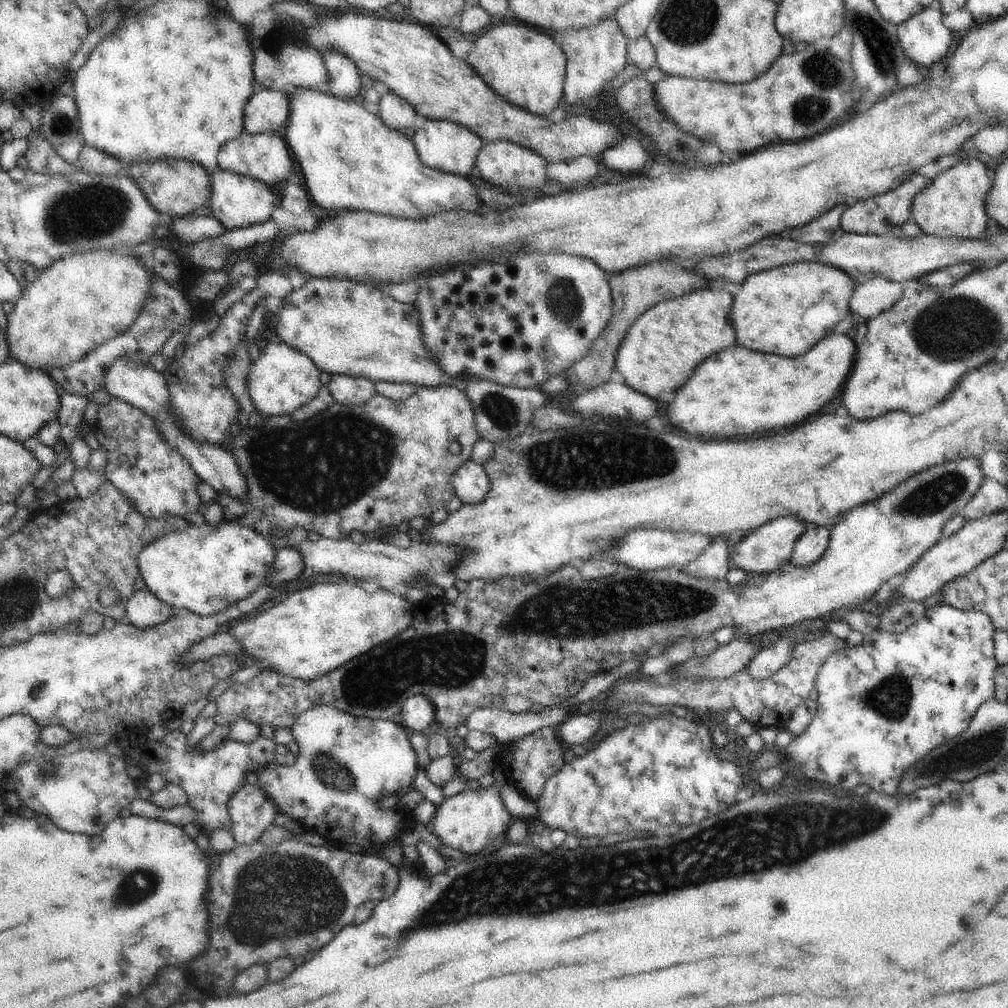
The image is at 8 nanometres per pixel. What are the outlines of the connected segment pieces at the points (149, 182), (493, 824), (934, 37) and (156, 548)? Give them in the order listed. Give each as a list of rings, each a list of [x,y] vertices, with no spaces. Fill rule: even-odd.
[[[170,157],[147,163],[134,163],[127,176],[135,180],[151,206],[167,219],[182,218],[202,211],[211,197],[211,174],[204,166],[194,161]]]
[[[496,769],[492,772],[493,784],[491,787],[470,791],[468,788],[464,792],[448,797],[436,809],[432,822],[432,834],[435,834],[444,846],[450,846],[454,850],[460,850],[464,854],[478,855],[492,840],[500,834],[507,834],[508,826],[512,823],[512,818],[499,796],[499,790],[505,784],[505,775],[502,770]]]
[[[936,4],[926,7],[906,22],[897,25],[897,37],[905,56],[917,65],[928,66],[928,68],[938,64],[946,56],[953,41],[953,32],[944,25],[943,20],[944,14]]]
[[[225,521],[219,527],[206,522],[200,527],[189,524],[183,531],[172,528],[161,539],[144,547],[137,558],[141,574],[139,585],[146,587],[156,598],[177,610],[193,612],[203,617],[214,616],[256,592],[267,578],[276,555],[277,550],[269,536],[252,528],[241,527],[238,523]]]

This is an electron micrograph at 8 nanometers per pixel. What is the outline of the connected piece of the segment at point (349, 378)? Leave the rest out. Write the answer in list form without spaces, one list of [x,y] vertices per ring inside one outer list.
[[[340,373],[331,375],[331,382],[326,386],[335,402],[341,405],[358,406],[368,402],[377,393],[375,382],[370,379]]]

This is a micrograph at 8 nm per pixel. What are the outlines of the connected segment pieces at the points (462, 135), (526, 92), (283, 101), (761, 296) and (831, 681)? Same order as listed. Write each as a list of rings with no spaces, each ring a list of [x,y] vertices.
[[[424,118],[419,119],[416,125],[413,141],[420,160],[426,166],[463,177],[470,176],[476,168],[478,153],[484,145],[484,141],[468,127],[450,121],[431,121]]]
[[[496,21],[487,30],[479,34],[477,40],[473,42],[472,50],[464,60],[506,102],[512,103],[514,106],[520,107],[537,117],[549,117],[560,104],[560,100],[562,100],[565,68],[567,67],[566,55],[562,47],[552,40],[550,36],[538,32],[534,27],[528,27],[520,23],[503,25],[500,21]]]
[[[264,89],[254,93],[246,103],[243,113],[243,130],[248,134],[274,133],[287,126],[288,94]]]
[[[798,261],[767,271],[760,271],[745,278],[740,287],[733,290],[733,325],[736,326],[738,344],[768,354],[796,358],[806,354],[816,342],[834,332],[834,326],[842,322],[850,310],[849,300],[856,283],[844,270],[812,261]]]
[[[938,604],[927,608],[922,618],[903,633],[876,630],[865,635],[862,644],[832,653],[814,681],[818,692],[816,715],[810,726],[781,750],[783,767],[800,768],[808,780],[842,786],[844,790],[866,784],[876,792],[896,794],[896,784],[908,767],[961,735],[978,708],[995,698],[995,633],[987,614]]]

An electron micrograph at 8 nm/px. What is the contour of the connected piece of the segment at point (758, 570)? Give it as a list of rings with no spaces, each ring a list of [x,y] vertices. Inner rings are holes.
[[[780,517],[767,522],[755,531],[751,531],[748,536],[743,537],[729,549],[728,569],[740,568],[748,575],[768,574],[773,570],[778,570],[779,566],[790,562],[796,541],[805,530],[796,517]]]

